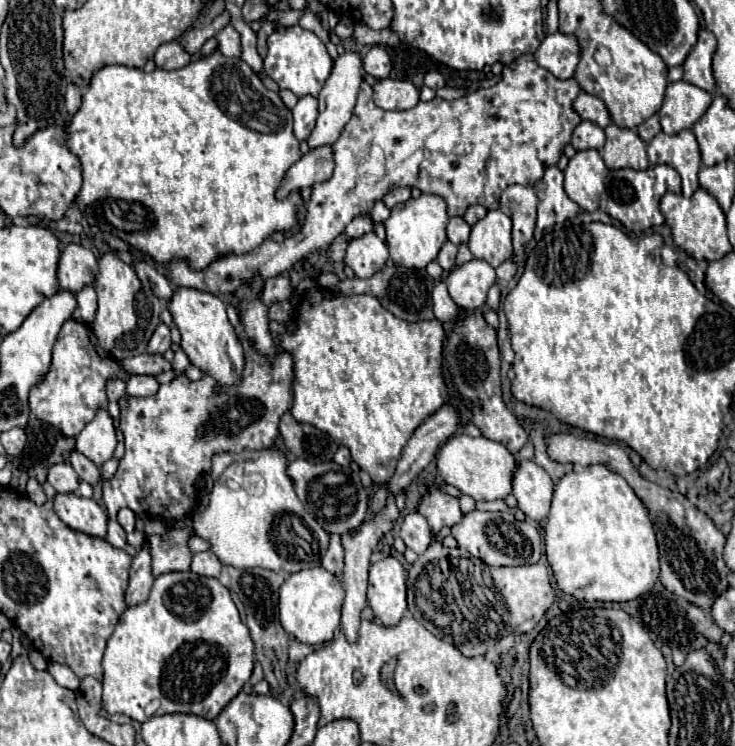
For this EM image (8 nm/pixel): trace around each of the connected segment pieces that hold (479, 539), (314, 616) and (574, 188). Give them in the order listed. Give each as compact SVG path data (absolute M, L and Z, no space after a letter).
M469 511L457 525L451 527L451 535L457 539L461 549L469 551L469 555L495 567L533 565L541 557L541 537L537 527L529 521L517 521L509 511Z
M323 567L291 573L279 587L279 621L283 629L301 643L307 645L329 643L339 627L343 597L345 593L341 583Z
M577 151L569 159L565 173L565 193L587 213L597 211L599 195L605 189L603 181L609 169L605 167L599 151Z

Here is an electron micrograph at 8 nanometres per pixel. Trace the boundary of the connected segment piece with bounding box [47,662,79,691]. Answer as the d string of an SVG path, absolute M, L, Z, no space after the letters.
M50 662L47 670L61 687L67 687L71 691L77 691L79 677L71 669L59 663Z

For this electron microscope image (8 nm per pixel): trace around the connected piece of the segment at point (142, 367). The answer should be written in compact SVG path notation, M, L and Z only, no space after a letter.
M143 353L131 358L120 359L121 367L130 375L157 376L171 369L171 363L163 355Z

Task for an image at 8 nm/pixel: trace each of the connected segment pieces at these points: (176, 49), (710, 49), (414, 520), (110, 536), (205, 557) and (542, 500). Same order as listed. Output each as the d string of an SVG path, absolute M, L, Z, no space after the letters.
M177 41L163 43L155 53L157 69L179 69L179 67L185 67L189 61L191 57L183 51L183 47Z
M701 29L697 43L689 51L685 63L683 63L683 79L691 85L697 85L705 91L715 91L715 79L713 79L713 69L711 69L711 59L715 53L717 41L715 35L709 29Z
M409 513L405 515L401 523L401 539L409 549L413 549L417 555L421 555L429 543L431 543L431 531L427 525L427 519L421 513Z
M109 519L109 523L107 523L109 527L107 527L107 541L113 545L113 547L119 547L119 549L123 549L125 545L127 545L127 541L125 541L125 531L123 531L123 527L117 523L117 519Z
M211 551L193 555L193 563L191 563L191 571L193 573L205 575L205 577L219 577L221 569L223 569L223 563Z
M517 459L513 473L513 495L517 507L533 521L543 521L551 507L553 481L551 477L533 461Z

